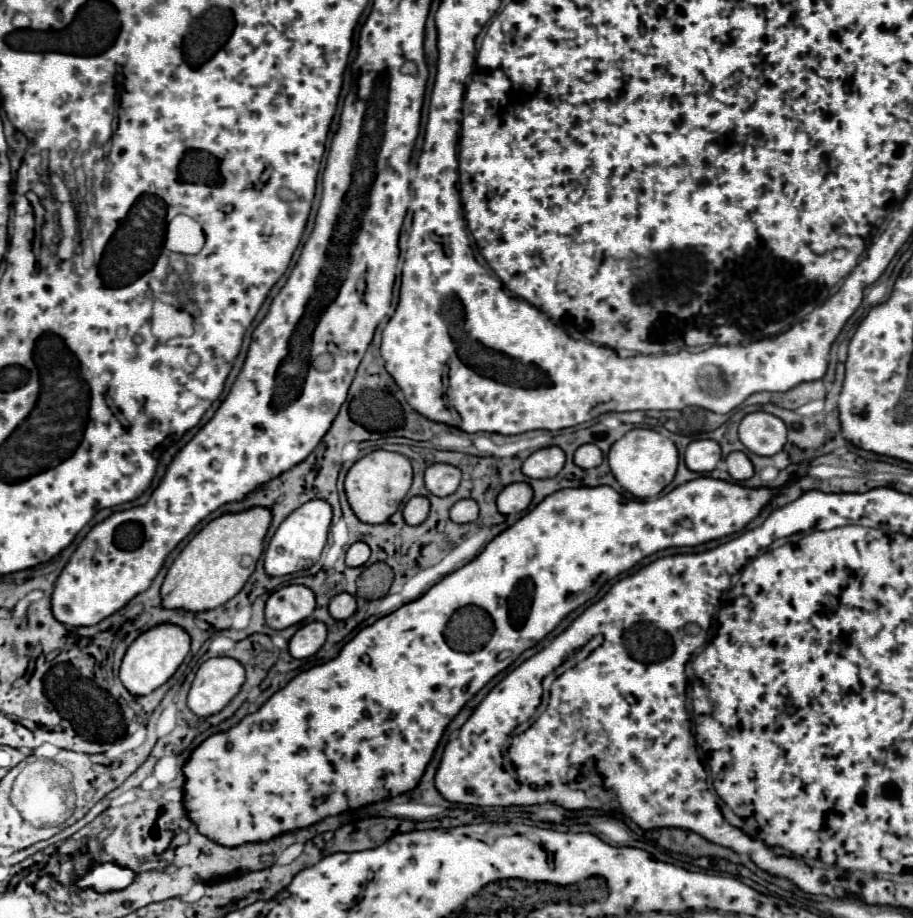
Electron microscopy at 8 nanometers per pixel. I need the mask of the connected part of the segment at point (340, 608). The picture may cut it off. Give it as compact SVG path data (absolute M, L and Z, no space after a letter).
M340 593L330 601L328 609L330 609L330 615L334 619L338 619L338 621L348 619L348 617L352 617L356 613L356 599L352 595L348 595L348 593Z

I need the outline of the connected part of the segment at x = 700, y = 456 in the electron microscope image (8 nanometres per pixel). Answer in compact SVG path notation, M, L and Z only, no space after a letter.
M700 439L692 441L684 453L686 467L696 473L710 473L716 469L718 461L722 459L720 445L710 439Z

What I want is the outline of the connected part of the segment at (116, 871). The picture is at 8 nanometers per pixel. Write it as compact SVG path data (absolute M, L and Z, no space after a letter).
M90 861L84 875L80 875L74 885L84 891L92 889L96 893L110 893L126 889L136 879L136 873L128 867L120 867L116 863L98 863Z

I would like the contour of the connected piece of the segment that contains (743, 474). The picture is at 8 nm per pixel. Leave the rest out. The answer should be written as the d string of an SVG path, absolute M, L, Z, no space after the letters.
M734 451L726 457L726 465L728 465L728 473L734 481L746 481L754 475L754 467L750 463L750 459L740 453L740 451Z

